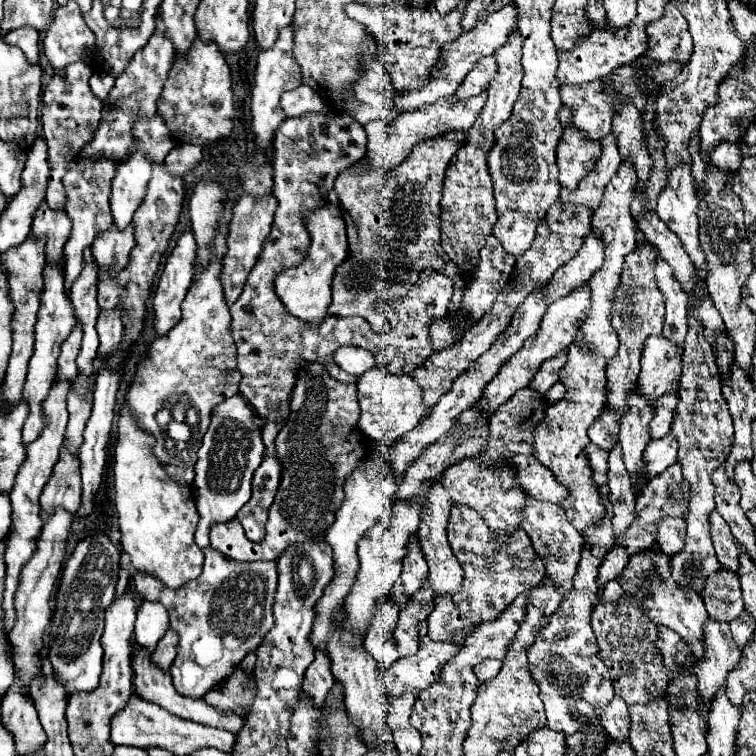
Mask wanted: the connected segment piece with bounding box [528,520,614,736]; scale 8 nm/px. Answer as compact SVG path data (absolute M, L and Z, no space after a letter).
M604 524L604 528L596 528L596 532L588 532L584 536L584 550L582 558L578 562L578 574L576 574L576 588L572 590L572 596L568 600L562 600L558 612L550 618L550 622L538 632L536 642L532 648L528 648L528 662L530 672L540 686L540 698L546 706L548 726L556 732L562 732L566 736L580 732L582 726L592 726L592 722L582 716L574 714L574 704L578 700L588 702L592 708L600 710L610 704L614 698L612 680L608 676L608 670L604 664L600 664L596 656L596 636L590 626L590 612L592 604L598 600L598 568L608 554L612 546L612 524Z

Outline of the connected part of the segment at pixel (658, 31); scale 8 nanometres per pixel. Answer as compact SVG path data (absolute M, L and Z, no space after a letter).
M668 4L664 16L658 22L648 24L648 52L646 58L652 60L680 60L688 62L692 54L692 36L688 32L688 22L672 4Z

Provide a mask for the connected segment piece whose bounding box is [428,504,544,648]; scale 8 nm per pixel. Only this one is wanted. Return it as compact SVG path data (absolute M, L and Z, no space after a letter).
M462 504L452 506L448 522L448 540L454 556L464 568L464 584L458 594L434 596L434 610L428 616L428 636L438 642L452 642L458 648L472 630L484 622L496 620L500 612L524 588L532 588L544 580L544 566L536 556L532 542L524 530L492 532L480 516Z

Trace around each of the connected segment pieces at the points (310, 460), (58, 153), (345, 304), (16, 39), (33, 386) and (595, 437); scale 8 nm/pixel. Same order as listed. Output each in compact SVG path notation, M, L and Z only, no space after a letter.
M300 362L296 366L296 384L290 396L290 414L282 430L276 434L274 446L278 460L282 464L282 480L274 498L274 504L268 512L268 524L266 524L266 538L262 542L250 542L244 538L244 530L240 526L238 518L232 518L228 522L212 524L210 528L210 544L212 548L224 552L224 556L232 556L232 560L240 562L252 562L252 560L276 560L288 546L298 542L310 542L316 538L322 538L324 532L334 524L334 514L344 502L344 484L348 476L362 464L364 456L368 454L368 438L358 428L360 410L356 410L356 386L354 384L342 384L336 378L332 378L324 364L320 362Z
M74 62L62 72L58 72L46 86L44 90L44 106L42 106L42 130L48 146L48 166L50 166L50 176L48 176L48 190L46 190L46 204L52 210L66 210L66 190L62 184L62 178L68 170L68 164L78 156L80 148L92 140L94 130L100 124L100 114L102 114L102 100L98 100L90 86L88 80L92 76L92 68L84 62Z
M450 132L442 138L432 138L432 140L422 140L418 144L414 144L410 156L398 164L394 170L390 172L380 172L380 170L372 170L372 166L366 162L364 166L350 166L346 170L342 170L336 178L336 184L334 184L334 190L338 192L338 198L340 198L340 210L342 210L342 216L344 216L344 224L346 224L346 232L348 232L348 256L334 272L334 278L332 278L332 302L328 306L328 314L330 316L358 316L362 310L362 318L370 320L374 324L374 314L376 314L376 306L382 304L382 302L394 302L394 300L402 300L406 298L406 294L416 286L418 282L418 274L426 268L432 268L432 270L438 270L442 274L446 274L446 252L442 250L442 244L440 244L440 200L442 200L442 190L444 190L444 170L446 166L450 164L452 156L456 154L456 150L460 148L460 144L464 144L464 132Z
M18 28L16 32L8 32L2 36L2 40L6 44L12 44L12 46L18 46L26 60L30 64L38 64L38 54L40 54L40 34L34 30L34 28Z
M46 266L44 268L44 294L42 294L42 306L40 306L40 320L36 322L36 336L34 336L34 354L32 354L30 364L28 364L28 376L26 376L24 392L22 392L30 404L30 414L28 414L24 428L22 428L22 440L26 446L30 442L34 442L46 426L42 402L46 400L46 396L54 384L54 376L58 372L60 346L68 338L68 334L72 332L74 324L76 322L72 320L72 306L68 304L68 296L64 292L64 276L60 276L60 268Z
M606 408L604 414L600 418L596 418L596 422L588 428L588 436L598 448L604 448L606 452L610 452L612 444L618 442L618 420L616 420L616 414L608 412L608 408Z

